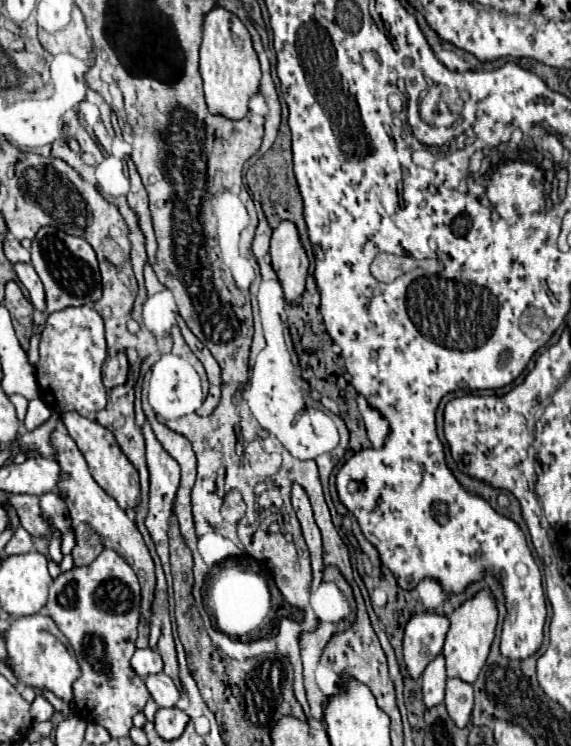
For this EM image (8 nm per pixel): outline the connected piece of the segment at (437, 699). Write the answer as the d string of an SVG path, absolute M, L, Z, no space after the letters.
M438 654L424 670L422 674L422 692L424 692L424 702L428 708L440 704L444 700L444 686L446 686L446 666L444 666L444 656Z

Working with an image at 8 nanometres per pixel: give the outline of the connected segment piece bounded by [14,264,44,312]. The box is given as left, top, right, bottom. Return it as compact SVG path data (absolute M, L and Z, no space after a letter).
M14 264L16 274L20 278L20 282L26 286L28 294L30 294L30 302L38 312L44 312L44 286L36 274L36 270L30 264Z

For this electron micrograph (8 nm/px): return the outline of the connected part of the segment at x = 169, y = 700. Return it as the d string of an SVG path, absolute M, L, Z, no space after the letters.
M164 672L148 676L146 678L146 688L148 688L148 692L154 698L154 702L160 708L174 708L176 702L178 702L178 698L180 698L180 692L178 692L176 684Z

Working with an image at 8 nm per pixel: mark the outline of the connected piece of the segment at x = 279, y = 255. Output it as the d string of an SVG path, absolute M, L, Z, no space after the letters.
M280 222L270 240L272 266L284 288L288 302L296 302L304 292L308 276L308 256L294 222Z

